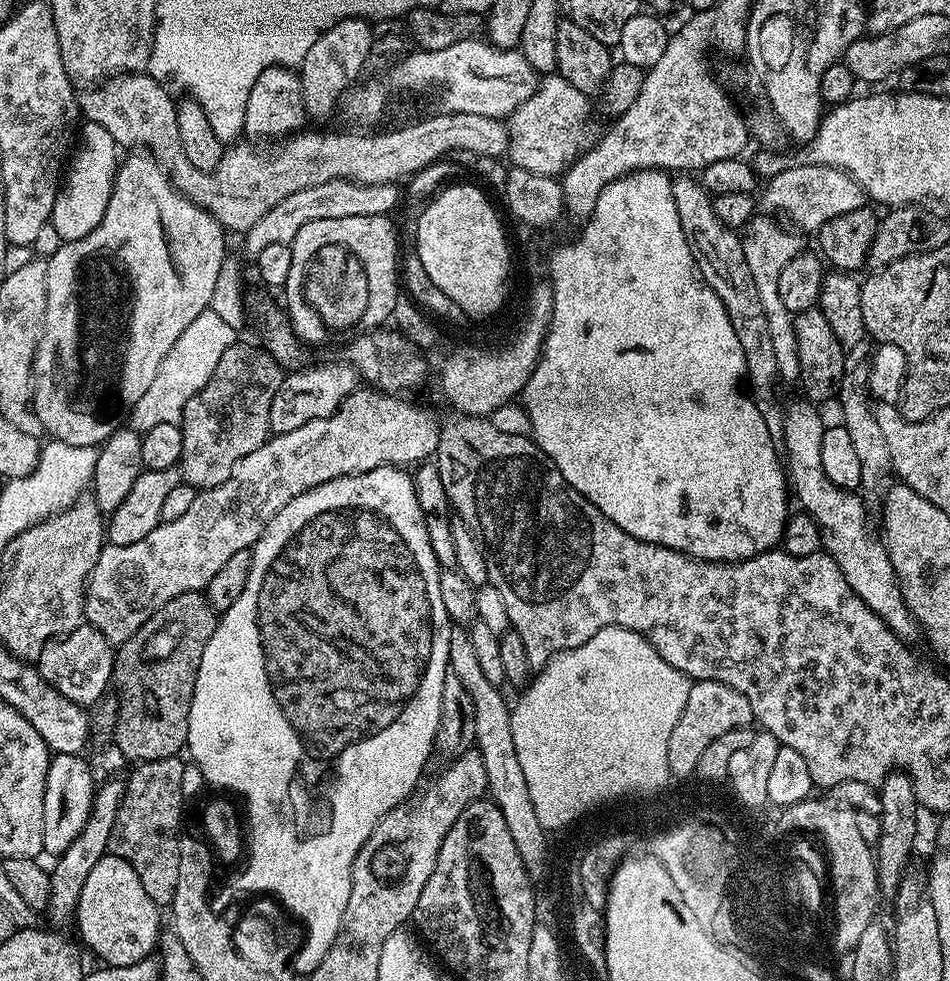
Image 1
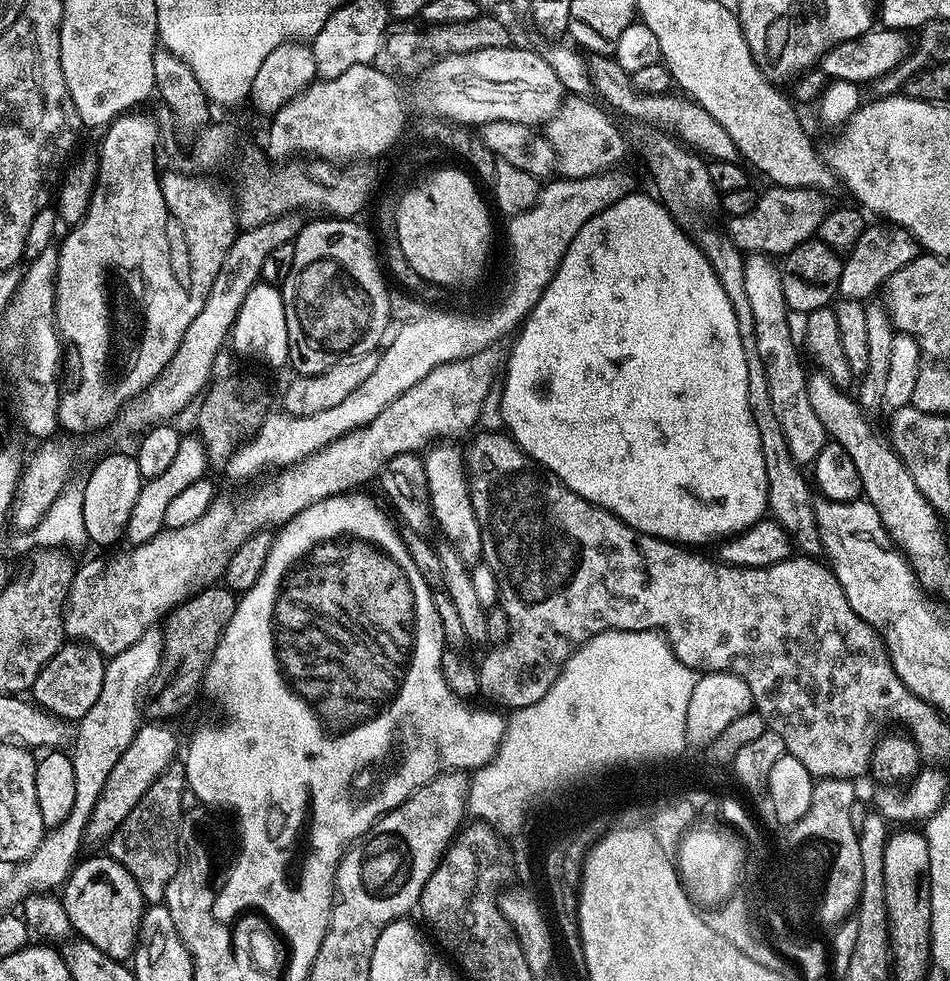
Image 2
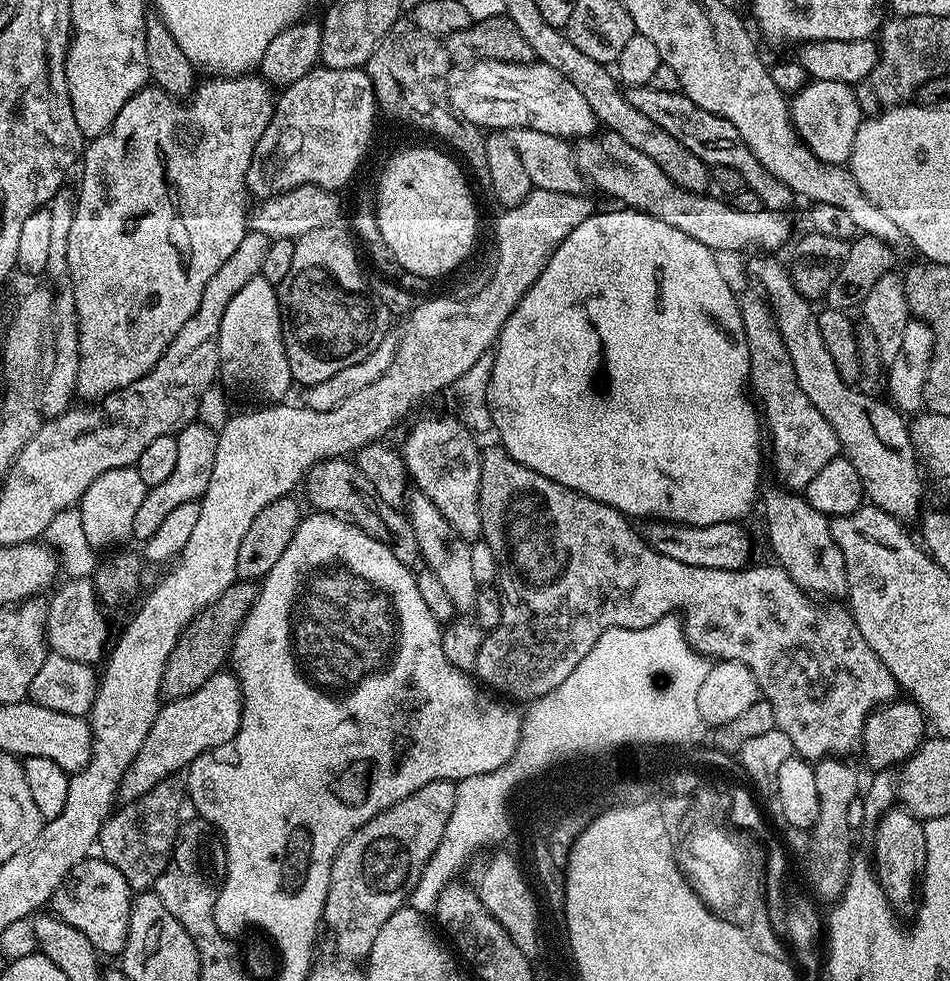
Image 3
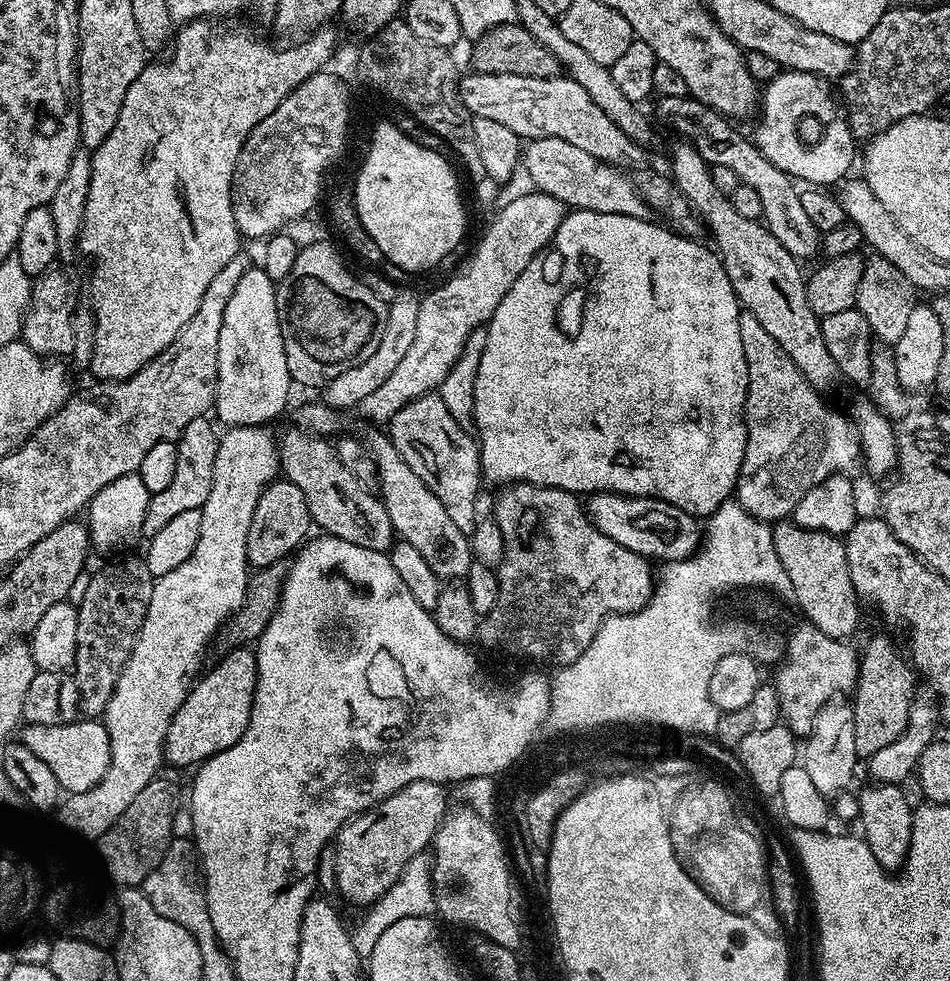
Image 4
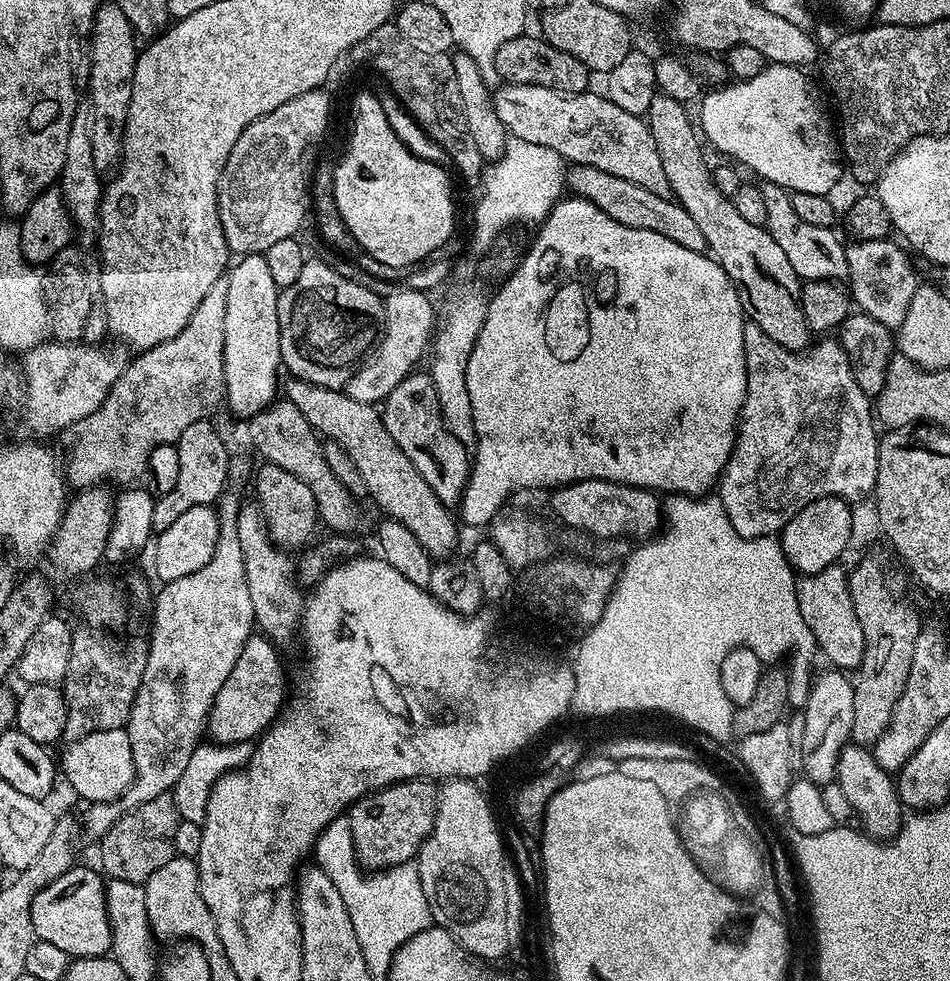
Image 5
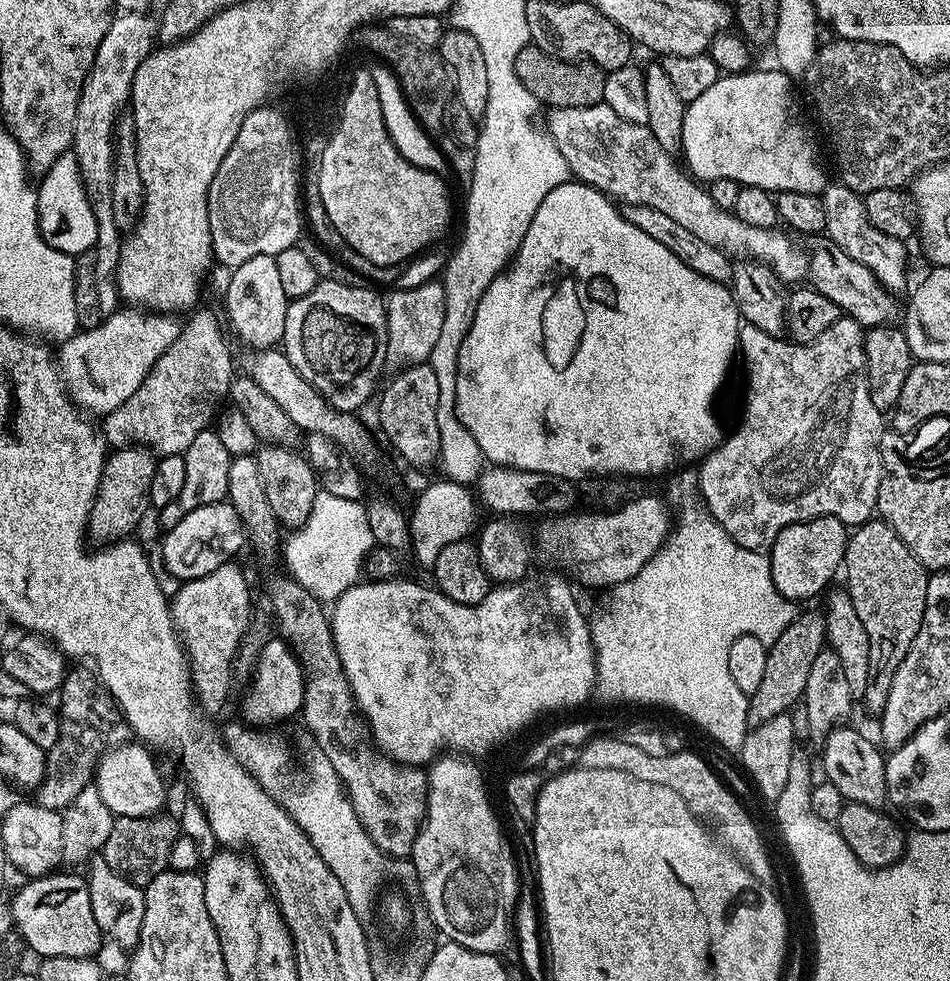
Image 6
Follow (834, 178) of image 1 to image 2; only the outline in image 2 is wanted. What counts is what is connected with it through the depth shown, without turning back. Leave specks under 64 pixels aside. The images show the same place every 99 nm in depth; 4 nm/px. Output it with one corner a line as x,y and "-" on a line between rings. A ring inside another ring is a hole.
769,187
769,192
759,193
754,210
745,216
733,216
727,221
729,237
740,247
741,252
751,254
763,252
773,258
787,256
794,246
813,239
820,231
820,223
830,210
830,203
818,188

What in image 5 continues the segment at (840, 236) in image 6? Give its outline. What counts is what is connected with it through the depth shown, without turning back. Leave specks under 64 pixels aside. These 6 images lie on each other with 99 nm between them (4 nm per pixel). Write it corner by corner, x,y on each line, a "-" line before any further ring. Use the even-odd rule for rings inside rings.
860,238
857,239
857,244
849,243
844,250
848,259
846,280
847,283
852,283
850,296
859,311
874,318
874,322
882,322
882,326
898,330
906,318
906,310
910,310
910,301
916,293
918,279
916,280
916,272
904,254
905,249
891,240

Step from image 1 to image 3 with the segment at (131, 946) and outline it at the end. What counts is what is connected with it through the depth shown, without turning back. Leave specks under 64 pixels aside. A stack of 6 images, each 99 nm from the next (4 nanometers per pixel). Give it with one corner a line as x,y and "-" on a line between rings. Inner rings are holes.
86,858
58,886
56,895
50,901
55,915
66,921
74,930
82,930
95,946
97,953
123,953
128,941
130,914
134,903
131,886
122,878
121,872
103,858

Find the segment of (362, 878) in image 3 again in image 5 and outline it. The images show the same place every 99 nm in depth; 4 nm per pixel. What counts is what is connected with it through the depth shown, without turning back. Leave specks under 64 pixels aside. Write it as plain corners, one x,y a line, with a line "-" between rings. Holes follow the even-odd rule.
428,778
401,780
398,784
363,796
352,805
347,822
352,831
352,848
361,868
394,868
419,857
420,847
436,825
438,788
432,784
435,783

